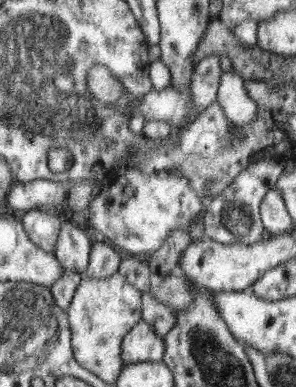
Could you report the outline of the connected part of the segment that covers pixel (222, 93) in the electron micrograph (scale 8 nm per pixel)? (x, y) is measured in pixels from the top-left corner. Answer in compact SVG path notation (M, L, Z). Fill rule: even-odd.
M234 69L221 73L221 85L217 102L224 108L225 117L234 125L248 125L255 122L258 114L256 99L246 93L244 79Z

